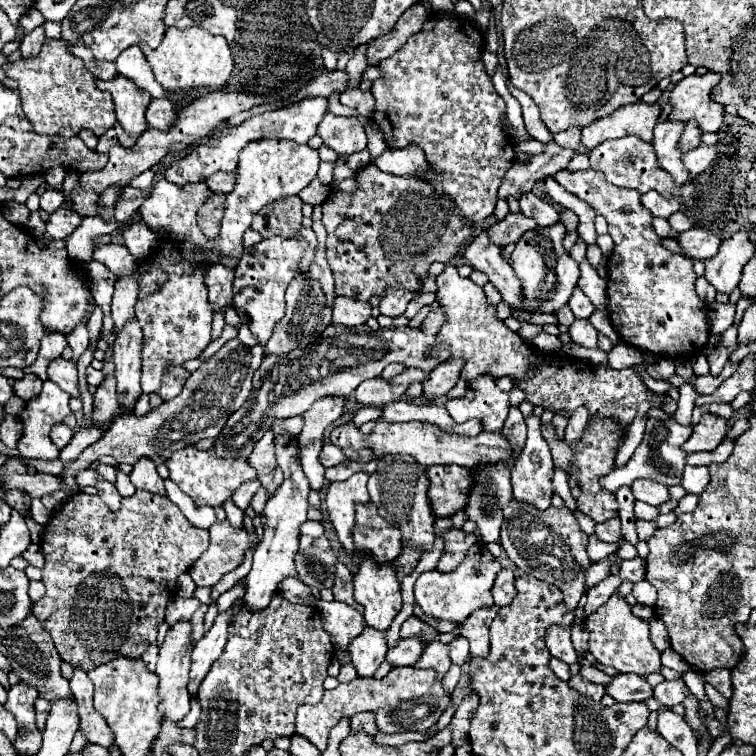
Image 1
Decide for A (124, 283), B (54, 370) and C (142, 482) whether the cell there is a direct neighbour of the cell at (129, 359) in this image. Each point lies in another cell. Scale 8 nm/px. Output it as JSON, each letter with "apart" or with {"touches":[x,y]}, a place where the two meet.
{"A":{"touches":[124,323]},"B":"apart","C":"apart"}

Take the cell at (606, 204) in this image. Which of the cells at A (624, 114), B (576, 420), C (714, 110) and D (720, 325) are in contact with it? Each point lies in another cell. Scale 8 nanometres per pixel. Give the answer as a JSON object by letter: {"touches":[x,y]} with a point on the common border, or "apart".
{"A":"apart","B":"apart","C":"apart","D":{"touches":[708,319]}}

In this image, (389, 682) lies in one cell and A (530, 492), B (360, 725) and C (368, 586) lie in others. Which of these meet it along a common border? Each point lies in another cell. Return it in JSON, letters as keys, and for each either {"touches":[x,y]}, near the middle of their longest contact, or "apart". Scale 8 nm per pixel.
{"A":"apart","B":{"touches":[372,714]},"C":"apart"}

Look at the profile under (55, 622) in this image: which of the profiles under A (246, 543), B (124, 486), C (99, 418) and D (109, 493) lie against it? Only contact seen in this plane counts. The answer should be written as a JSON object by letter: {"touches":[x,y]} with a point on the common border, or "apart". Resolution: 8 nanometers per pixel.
{"A":{"touches":[203,552]},"B":{"touches":[130,495]},"C":"apart","D":{"touches":[109,507]}}

